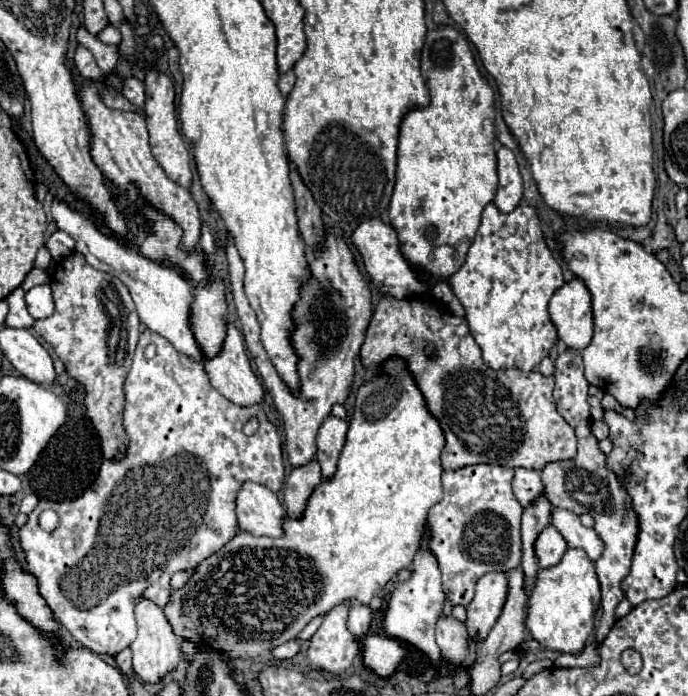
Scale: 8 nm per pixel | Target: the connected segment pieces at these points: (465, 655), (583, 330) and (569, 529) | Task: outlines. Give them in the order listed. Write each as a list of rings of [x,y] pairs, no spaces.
[[[440,615],[436,623],[436,643],[442,655],[456,667],[468,667],[474,663],[474,641],[468,637],[466,625],[460,619]]]
[[[574,277],[564,283],[550,299],[550,317],[558,329],[558,337],[578,351],[582,351],[594,329],[592,295],[582,279]]]
[[[554,507],[550,523],[560,531],[560,535],[566,539],[570,547],[584,549],[592,561],[596,561],[602,555],[602,541],[598,539],[596,531],[584,527],[576,513],[562,507]]]

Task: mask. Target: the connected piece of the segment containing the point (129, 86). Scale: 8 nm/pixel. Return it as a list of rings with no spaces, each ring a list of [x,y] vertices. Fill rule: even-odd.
[[[126,79],[122,93],[124,93],[124,97],[126,97],[132,105],[144,107],[144,103],[146,103],[146,91],[144,91],[144,83],[140,83],[138,79]]]

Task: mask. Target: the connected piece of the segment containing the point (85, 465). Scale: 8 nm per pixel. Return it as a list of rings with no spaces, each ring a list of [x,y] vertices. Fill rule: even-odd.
[[[82,385],[70,387],[70,405],[68,405],[68,419],[58,429],[58,433],[50,439],[46,449],[40,455],[40,465],[34,465],[28,471],[28,483],[32,491],[46,501],[72,501],[80,497],[98,477],[102,465],[102,449],[92,429],[90,421],[84,415],[84,389]]]

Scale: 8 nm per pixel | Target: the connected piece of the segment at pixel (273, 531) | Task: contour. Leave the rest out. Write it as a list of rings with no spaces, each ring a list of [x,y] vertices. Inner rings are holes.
[[[246,481],[236,495],[236,515],[242,531],[256,537],[282,537],[282,519],[286,511],[278,503],[276,493],[268,487]]]

